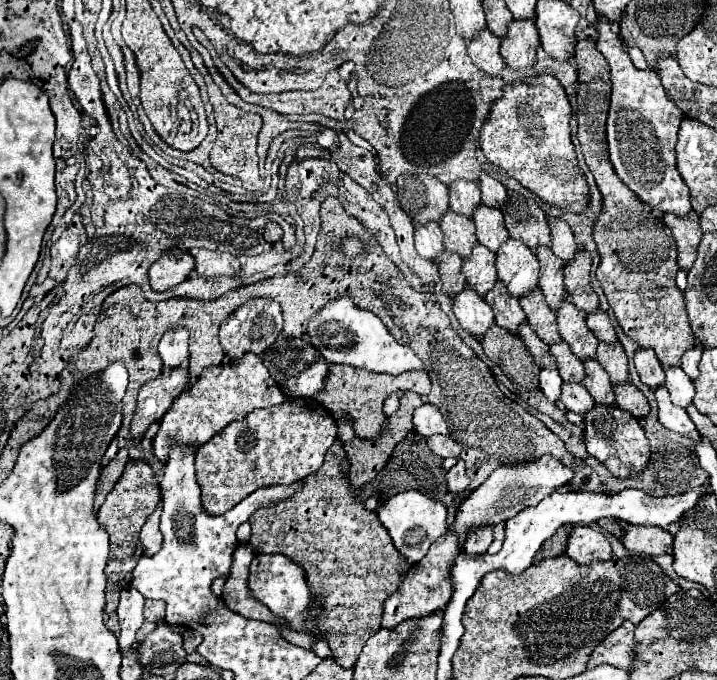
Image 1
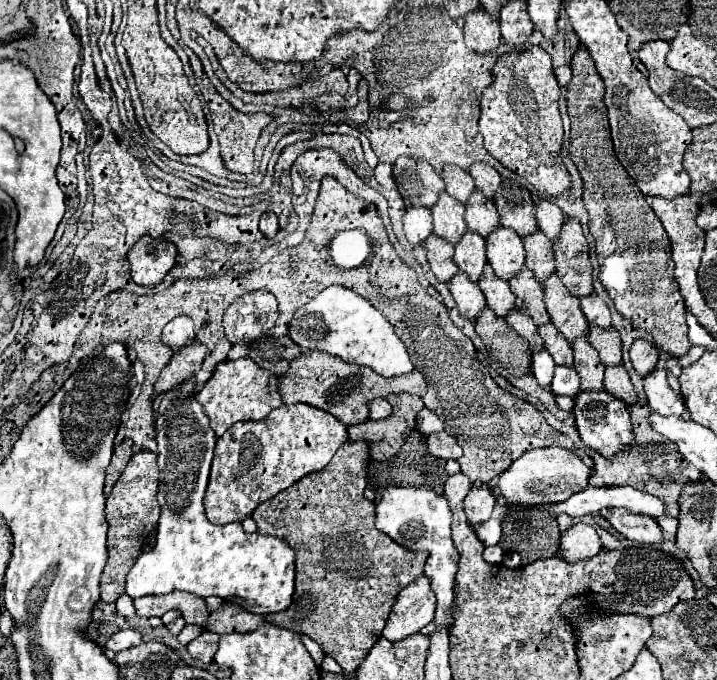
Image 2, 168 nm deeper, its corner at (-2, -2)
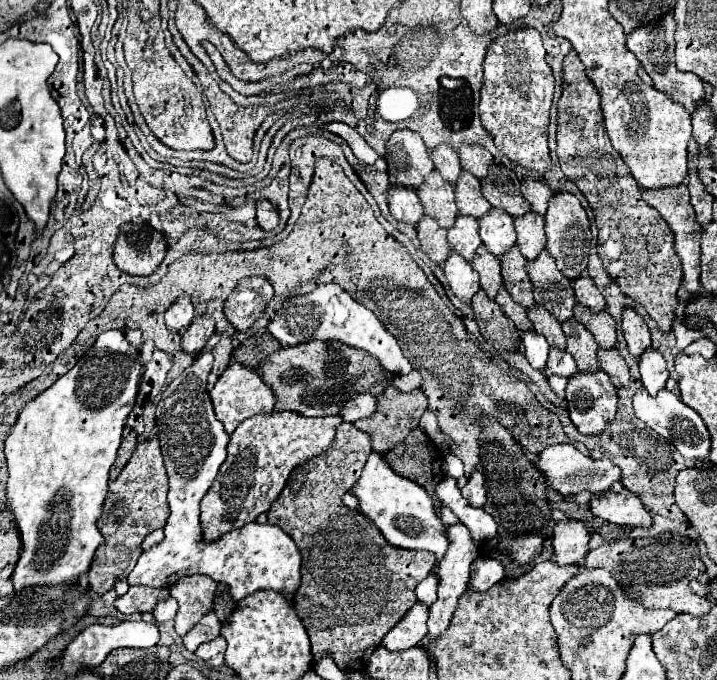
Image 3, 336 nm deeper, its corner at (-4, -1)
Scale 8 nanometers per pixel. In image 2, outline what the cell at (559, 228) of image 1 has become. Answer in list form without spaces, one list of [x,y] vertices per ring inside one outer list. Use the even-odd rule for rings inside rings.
[[[538,200],[536,202],[536,218],[538,218],[538,224],[540,224],[540,230],[546,234],[546,238],[550,240],[556,240],[560,236],[560,230],[564,226],[564,214],[562,210],[548,202],[548,200]]]

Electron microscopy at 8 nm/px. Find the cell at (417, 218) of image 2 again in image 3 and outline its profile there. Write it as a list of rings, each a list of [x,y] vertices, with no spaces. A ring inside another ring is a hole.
[[[390,185],[386,199],[388,199],[388,207],[394,219],[408,223],[412,227],[418,225],[418,221],[424,215],[424,209],[412,189],[406,189],[402,185]]]

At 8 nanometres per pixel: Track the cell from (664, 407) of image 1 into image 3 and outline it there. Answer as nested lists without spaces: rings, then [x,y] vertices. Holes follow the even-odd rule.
[[[648,349],[640,357],[640,379],[642,385],[648,389],[648,393],[658,393],[660,389],[664,389],[668,379],[668,369],[660,351]]]

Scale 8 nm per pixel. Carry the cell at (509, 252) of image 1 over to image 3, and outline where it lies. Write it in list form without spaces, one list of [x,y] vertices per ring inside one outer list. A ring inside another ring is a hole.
[[[492,207],[486,215],[480,217],[480,239],[490,253],[502,257],[502,253],[516,243],[512,217],[506,211]]]

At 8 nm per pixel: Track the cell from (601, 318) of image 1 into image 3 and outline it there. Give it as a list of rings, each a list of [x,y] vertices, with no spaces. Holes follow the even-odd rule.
[[[588,275],[574,279],[574,293],[576,293],[578,303],[582,303],[584,307],[588,307],[590,311],[598,313],[598,311],[606,309],[606,301],[604,301],[602,293],[596,289],[594,281]]]

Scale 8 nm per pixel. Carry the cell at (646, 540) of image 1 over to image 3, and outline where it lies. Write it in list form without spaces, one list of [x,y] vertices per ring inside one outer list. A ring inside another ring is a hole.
[[[608,491],[608,493],[596,493],[590,499],[590,511],[594,517],[606,519],[616,525],[630,525],[630,527],[650,527],[652,515],[642,505],[640,497],[624,491]]]

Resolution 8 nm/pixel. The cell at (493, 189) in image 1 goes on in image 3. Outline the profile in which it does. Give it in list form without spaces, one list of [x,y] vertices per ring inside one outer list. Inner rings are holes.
[[[464,143],[458,151],[460,155],[460,163],[462,163],[462,169],[474,173],[478,179],[484,179],[486,173],[488,173],[488,167],[492,165],[492,155],[482,149],[480,145],[470,145],[470,143]]]

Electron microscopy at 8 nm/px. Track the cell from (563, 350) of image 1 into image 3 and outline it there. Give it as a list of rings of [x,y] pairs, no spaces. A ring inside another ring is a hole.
[[[534,305],[534,307],[526,309],[526,313],[534,325],[534,331],[542,333],[552,347],[558,347],[558,349],[566,347],[566,337],[560,329],[560,323],[546,309],[540,309],[540,305]]]

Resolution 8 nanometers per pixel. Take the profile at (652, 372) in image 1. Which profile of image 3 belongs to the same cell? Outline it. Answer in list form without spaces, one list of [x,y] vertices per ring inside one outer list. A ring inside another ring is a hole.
[[[626,307],[622,313],[622,333],[628,343],[628,351],[634,357],[640,357],[650,347],[650,331],[640,313]]]

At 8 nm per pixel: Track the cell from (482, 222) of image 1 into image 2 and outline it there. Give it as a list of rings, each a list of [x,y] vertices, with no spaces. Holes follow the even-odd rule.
[[[474,190],[466,204],[466,222],[472,232],[486,238],[486,234],[492,234],[492,230],[500,226],[496,204],[488,200],[480,190]]]

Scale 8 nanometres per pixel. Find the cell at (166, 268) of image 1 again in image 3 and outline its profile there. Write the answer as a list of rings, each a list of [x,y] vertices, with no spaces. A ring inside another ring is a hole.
[[[126,223],[114,243],[112,259],[128,275],[150,275],[166,255],[166,239],[148,223]]]

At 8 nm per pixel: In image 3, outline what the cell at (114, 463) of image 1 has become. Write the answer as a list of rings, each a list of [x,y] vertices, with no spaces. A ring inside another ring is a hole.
[[[130,431],[130,433],[122,439],[122,445],[120,445],[120,449],[118,449],[118,457],[116,457],[116,461],[114,461],[112,469],[110,469],[110,481],[114,481],[114,479],[120,475],[122,467],[128,463],[128,459],[130,459],[132,453],[134,453],[134,449],[136,449],[136,431]]]

